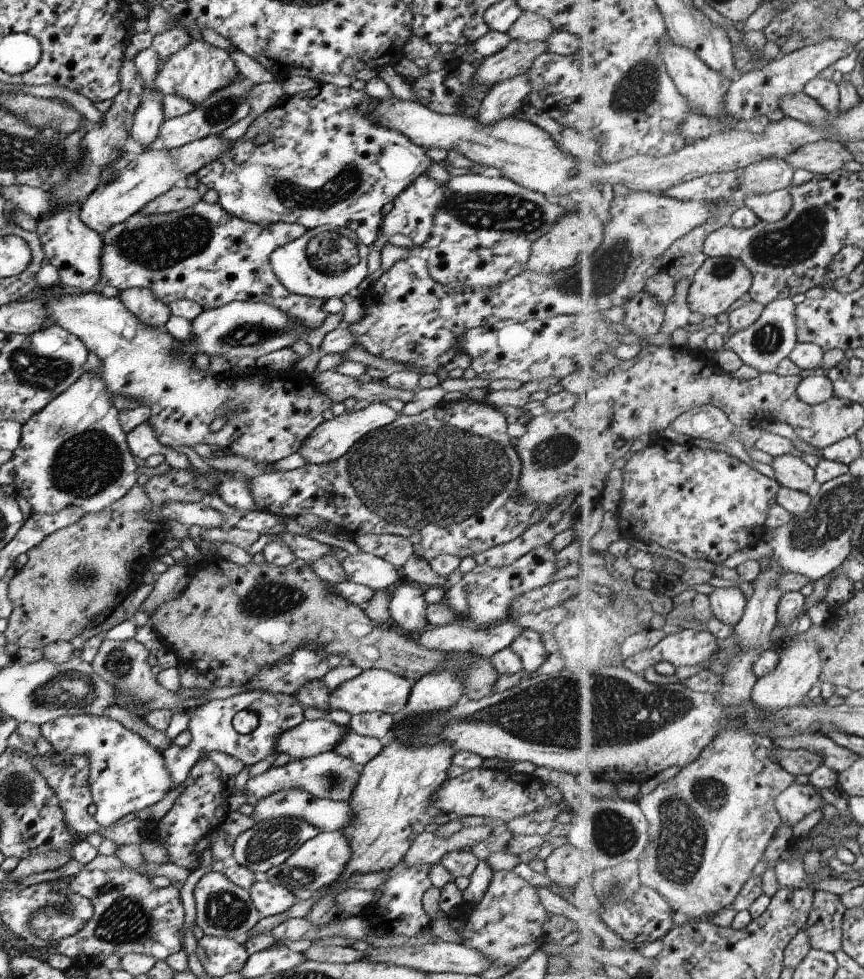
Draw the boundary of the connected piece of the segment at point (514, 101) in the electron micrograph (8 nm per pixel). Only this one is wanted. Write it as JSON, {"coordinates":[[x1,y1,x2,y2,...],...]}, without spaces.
{"coordinates":[[527,73,494,84,480,102,478,115,474,119,488,125,499,119,513,116,513,112,525,102,531,90]]}

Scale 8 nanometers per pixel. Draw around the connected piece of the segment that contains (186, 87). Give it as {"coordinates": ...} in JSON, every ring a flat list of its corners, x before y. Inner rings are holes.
{"coordinates":[[190,41,178,51,175,51,165,62,165,65,154,78,154,88,163,95,177,95,198,107,211,93,229,85,239,72,229,52,213,47,204,41]]}

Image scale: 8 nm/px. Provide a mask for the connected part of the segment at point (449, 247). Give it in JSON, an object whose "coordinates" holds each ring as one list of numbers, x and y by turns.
{"coordinates":[[471,172,449,177,445,184,438,183,425,173,413,179,391,201,391,210,382,216,379,233,385,236,403,234,423,248,429,276,443,286,492,287,512,279,526,268,530,244,545,234,565,211,552,199,537,191,530,191,505,177,487,177]]}

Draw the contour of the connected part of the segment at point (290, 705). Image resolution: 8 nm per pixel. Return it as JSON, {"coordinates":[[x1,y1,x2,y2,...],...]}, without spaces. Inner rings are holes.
{"coordinates":[[257,689,224,699,205,700,202,705,192,712,189,718,190,743,185,748,171,744,160,752,170,776,170,788,174,789,176,786,179,786,187,778,193,764,205,756,207,752,211,752,211,750,229,754,229,756,241,760,242,764,248,767,255,764,255,762,272,753,274,740,277,735,304,721,304,708,293,695,263,692],[239,710,249,710,249,712,253,712,257,716,257,728,253,732,242,735,237,734,231,728,231,718]]}

